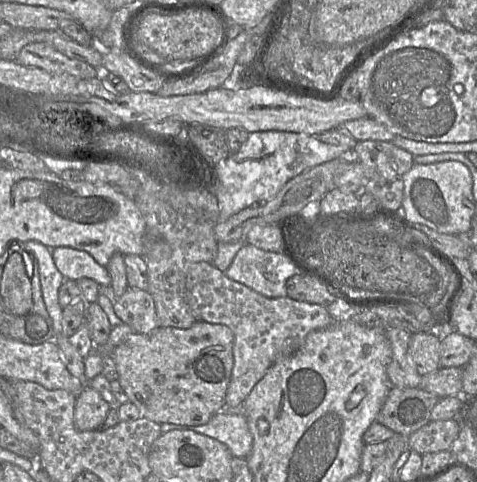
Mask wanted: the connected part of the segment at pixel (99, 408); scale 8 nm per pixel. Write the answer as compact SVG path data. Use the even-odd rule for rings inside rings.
M86 384L76 398L74 426L77 431L93 431L105 421L111 406L100 393Z

